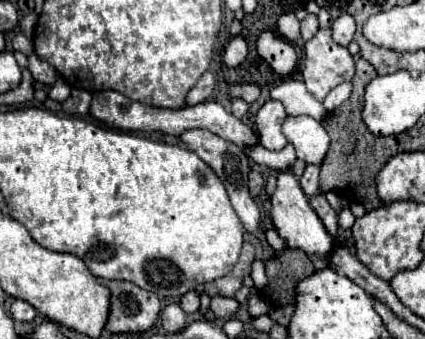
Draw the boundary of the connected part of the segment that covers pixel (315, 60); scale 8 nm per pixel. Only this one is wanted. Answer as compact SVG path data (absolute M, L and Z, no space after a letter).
M318 29L318 33L306 41L304 45L306 53L306 71L304 83L308 91L318 99L324 101L330 89L344 81L352 81L356 73L356 63L352 53L336 45L332 41L332 29Z

